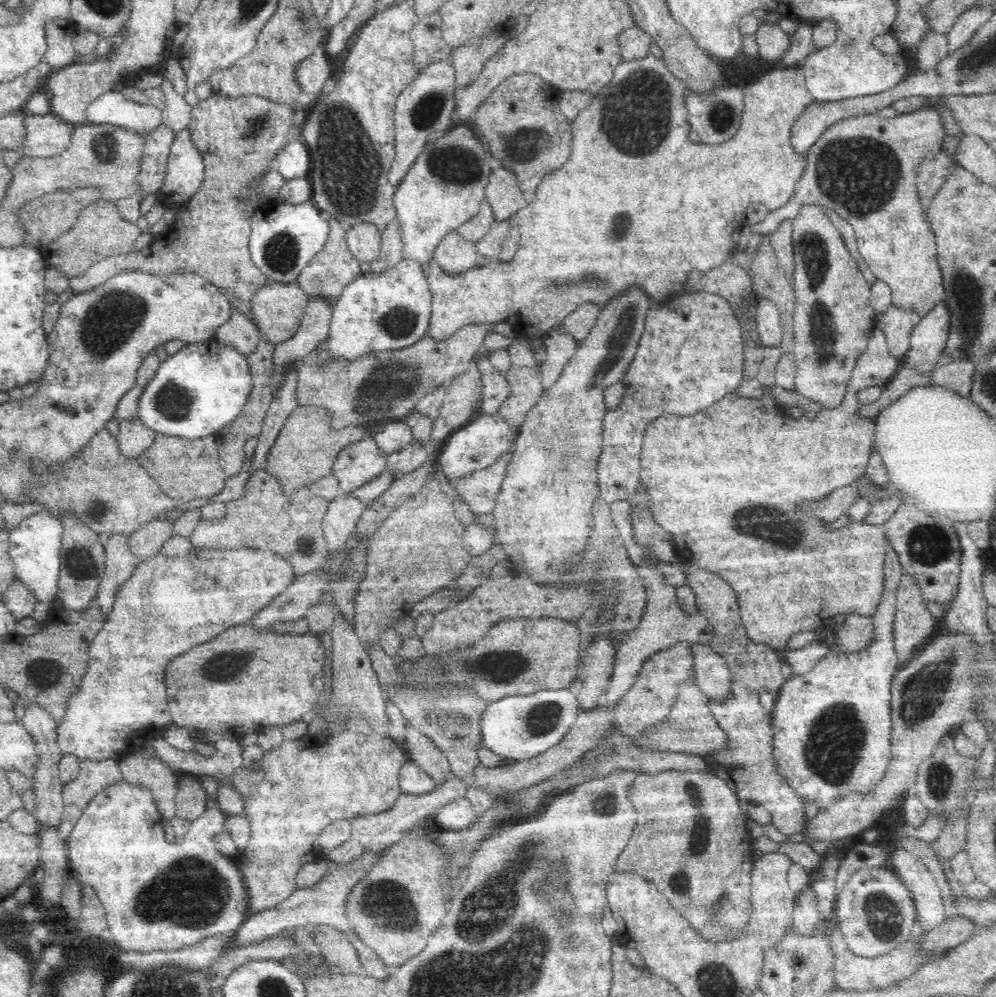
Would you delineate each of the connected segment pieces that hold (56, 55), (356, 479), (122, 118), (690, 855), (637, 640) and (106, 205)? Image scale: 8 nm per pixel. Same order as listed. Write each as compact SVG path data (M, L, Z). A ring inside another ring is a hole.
M68 18L45 22L41 33L46 42L43 61L54 70L70 66L78 61L78 52L73 47L73 38L78 30L78 26Z
M366 436L340 451L332 474L338 479L342 494L349 493L384 472L386 462L387 454L372 437Z
M112 90L88 104L86 124L114 124L136 133L152 133L162 124L162 115L158 107L136 103Z
M667 770L659 773L640 773L630 790L630 802L638 814L638 826L626 846L626 850L618 856L615 870L618 872L636 872L650 882L654 882L662 894L672 902L672 906L690 922L694 930L698 930L700 938L708 942L730 942L744 934L744 928L750 922L752 906L750 906L750 872L752 860L748 870L736 870L744 864L744 852L750 858L750 848L742 848L750 844L750 836L746 832L742 810L738 808L738 798L730 790L728 782L714 774L702 771ZM710 818L710 832L700 832L706 828ZM698 838L704 838L704 848L694 852ZM742 856L742 862L736 860Z
M643 549L643 561L635 565L635 569L643 580L644 589L647 592L647 605L645 614L640 625L629 635L630 638L617 650L617 659L611 677L607 693L604 696L601 708L613 708L620 702L622 696L628 693L632 684L636 682L640 669L645 660L658 652L671 648L680 642L696 644L704 639L707 641L712 638L710 622L706 617L698 614L689 616L678 603L676 596L677 588L666 583L664 575L654 564L658 564L658 559L650 549Z
M99 199L80 212L80 216L68 232L48 245L50 250L48 262L50 267L62 270L70 280L87 272L96 262L100 262L107 256L132 252L134 242L141 233L136 223L128 222L119 213L114 203Z

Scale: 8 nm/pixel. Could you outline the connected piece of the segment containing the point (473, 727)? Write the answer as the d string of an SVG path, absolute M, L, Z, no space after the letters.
M381 644L366 649L372 660L373 669L377 672L378 681L383 687L384 694L389 694L393 703L399 707L412 727L420 733L430 737L437 744L438 749L446 756L454 777L466 781L468 790L466 797L472 803L476 818L482 816L496 801L497 798L484 792L477 784L473 783L473 772L479 764L479 747L482 746L482 727L480 718L482 712L488 708L488 701L480 700L472 688L452 688L450 692L440 690L425 690L425 688L408 688L408 685L400 686L401 676L398 672L396 658L387 656L381 648Z

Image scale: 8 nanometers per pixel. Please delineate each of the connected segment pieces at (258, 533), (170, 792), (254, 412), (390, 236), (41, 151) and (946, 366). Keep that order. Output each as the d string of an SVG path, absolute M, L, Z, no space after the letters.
M264 466L256 469L248 479L244 496L227 502L226 516L220 521L200 520L190 536L194 548L270 549L288 560L296 577L310 571L325 571L326 540L320 528L320 522L327 513L329 502L318 498L309 487L300 487L291 495L282 491L282 483L276 475L268 473Z
M138 749L123 755L118 761L125 781L150 789L164 821L176 817L175 796L180 772L160 758L144 757L139 754Z
M262 339L256 345L256 350L247 356L249 371L252 375L252 388L244 410L230 424L227 424L215 435L218 460L228 477L236 476L245 465L245 444L251 438L258 438L262 432L265 417L270 403L273 401L274 386L274 352L275 344Z
M398 219L391 220L381 232L381 249L379 257L371 264L373 274L384 274L388 268L396 266L403 259L404 241Z
M53 115L25 116L26 137L19 153L23 156L52 158L62 154L74 134L74 126Z
M949 360L932 370L931 384L945 386L960 396L970 397L975 364L968 360Z

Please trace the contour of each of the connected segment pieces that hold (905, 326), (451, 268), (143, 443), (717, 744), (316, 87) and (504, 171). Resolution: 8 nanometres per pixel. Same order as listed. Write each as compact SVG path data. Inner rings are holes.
M890 305L876 318L875 326L885 334L891 355L900 361L910 348L910 335L920 322L921 316L914 309L904 309L898 305Z
M456 230L450 231L438 243L433 259L448 275L460 276L466 270L472 270L478 265L477 256L476 245L466 240Z
M132 417L119 422L118 447L124 456L138 458L152 446L156 431L142 423L140 417Z
M694 682L684 684L684 688L680 688L680 692L678 692L678 700L676 700L668 720L664 720L664 726L656 726L648 734L632 737L632 741L641 748L648 748L649 750L689 753L701 755L702 757L716 754L727 748L729 744L728 736L722 734L722 728L718 725L718 721L714 719L708 704L709 698L704 696L698 685ZM678 732L684 732L684 734L678 734Z
M323 52L311 54L296 66L296 81L304 92L310 94L324 90L333 75L330 56Z
M495 165L485 192L485 200L492 204L496 223L506 219L514 220L514 214L526 206L526 200L522 200L518 176L508 168Z

